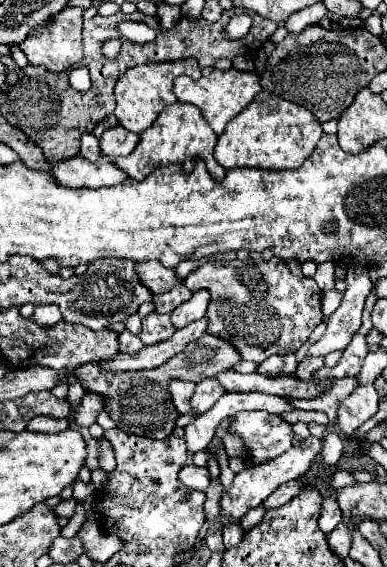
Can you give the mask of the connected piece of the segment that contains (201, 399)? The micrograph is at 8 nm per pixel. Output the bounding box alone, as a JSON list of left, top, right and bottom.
[191,378,225,414]

